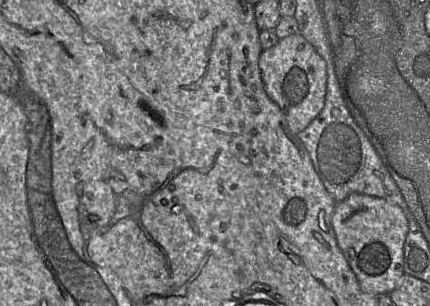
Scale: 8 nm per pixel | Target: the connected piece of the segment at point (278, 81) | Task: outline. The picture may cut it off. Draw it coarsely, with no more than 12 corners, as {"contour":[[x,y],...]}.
{"contour":[[297,32],[262,49],[266,92],[298,135],[318,116],[325,60]]}

